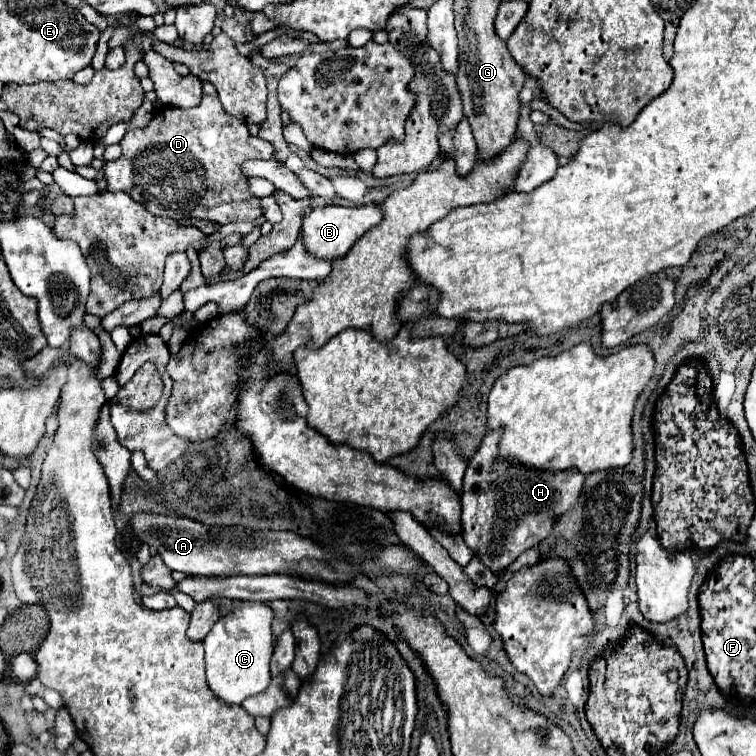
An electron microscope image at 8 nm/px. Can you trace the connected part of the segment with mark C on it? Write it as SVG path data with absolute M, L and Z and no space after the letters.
M241 601L239 607L231 609L221 617L207 637L203 639L207 683L211 691L229 705L239 705L245 697L265 691L271 673L269 663L273 655L273 633L271 633L273 609L267 601Z

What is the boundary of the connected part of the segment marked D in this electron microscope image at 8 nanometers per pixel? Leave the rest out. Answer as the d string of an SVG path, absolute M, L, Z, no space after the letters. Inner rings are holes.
M209 81L203 83L203 97L199 105L191 109L161 107L147 127L129 129L119 145L123 147L123 155L117 161L107 161L103 167L107 189L129 193L133 201L141 203L153 215L173 219L209 219L219 225L255 221L261 215L259 199L249 195L249 189L245 187L247 177L241 175L239 165L247 159L271 159L273 147L259 137L253 139L245 123L233 119L229 113L223 111L217 99L217 91Z

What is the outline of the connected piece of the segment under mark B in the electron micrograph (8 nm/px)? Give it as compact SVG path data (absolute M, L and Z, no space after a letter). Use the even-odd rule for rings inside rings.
M367 203L361 207L341 207L341 205L325 205L325 207L315 207L311 209L301 227L301 235L305 241L305 249L323 259L337 259L347 255L347 251L355 245L355 241L367 233L371 227L379 225L383 219L383 211L379 209L377 203Z

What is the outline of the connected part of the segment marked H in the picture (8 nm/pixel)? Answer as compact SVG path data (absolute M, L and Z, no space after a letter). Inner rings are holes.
M499 427L481 439L475 455L467 463L461 499L463 539L493 573L509 567L523 551L539 545L551 533L557 519L577 505L587 477L573 469L553 473L499 459L497 447L501 437L503 429Z

